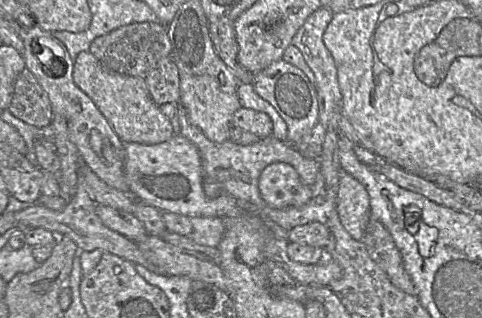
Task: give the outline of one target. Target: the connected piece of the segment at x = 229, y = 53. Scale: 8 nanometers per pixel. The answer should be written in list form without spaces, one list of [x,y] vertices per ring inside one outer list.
[[[228,18],[208,20],[208,31],[219,58],[241,83],[252,84],[255,74],[242,67],[237,60],[238,43],[236,41],[233,21]]]

